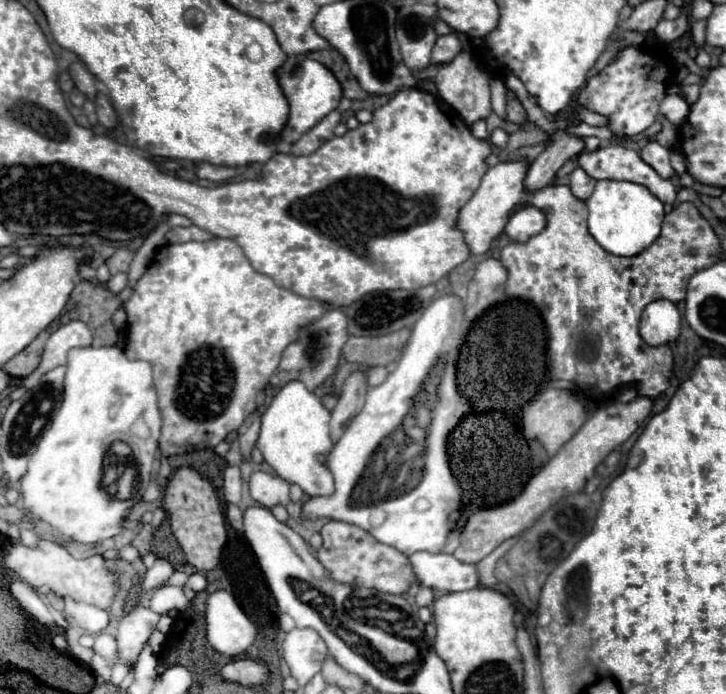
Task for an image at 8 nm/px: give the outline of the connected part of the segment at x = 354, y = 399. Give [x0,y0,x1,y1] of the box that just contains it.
[331,371,367,443]

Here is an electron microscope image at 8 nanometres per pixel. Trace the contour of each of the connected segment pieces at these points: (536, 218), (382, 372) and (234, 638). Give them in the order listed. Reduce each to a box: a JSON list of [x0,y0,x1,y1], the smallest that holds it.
[[505,207,545,243],[367,367,387,387],[207,591,255,657]]

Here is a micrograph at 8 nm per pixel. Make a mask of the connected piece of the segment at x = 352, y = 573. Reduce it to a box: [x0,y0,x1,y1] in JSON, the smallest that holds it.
[317,521,415,595]

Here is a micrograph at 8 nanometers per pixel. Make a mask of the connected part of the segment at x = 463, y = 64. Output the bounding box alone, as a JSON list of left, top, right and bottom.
[435,51,491,125]

